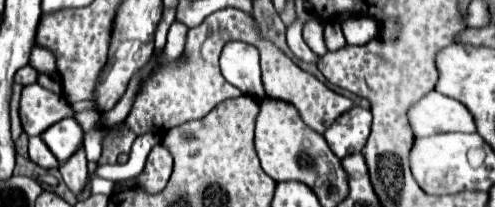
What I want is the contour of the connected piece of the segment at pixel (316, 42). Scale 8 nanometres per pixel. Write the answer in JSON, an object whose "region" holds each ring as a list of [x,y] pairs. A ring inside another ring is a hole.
{"region":[[[311,20],[305,30],[303,30],[303,40],[305,44],[317,54],[317,56],[323,56],[327,52],[325,48],[325,40],[323,40],[323,24],[321,20]]]}

